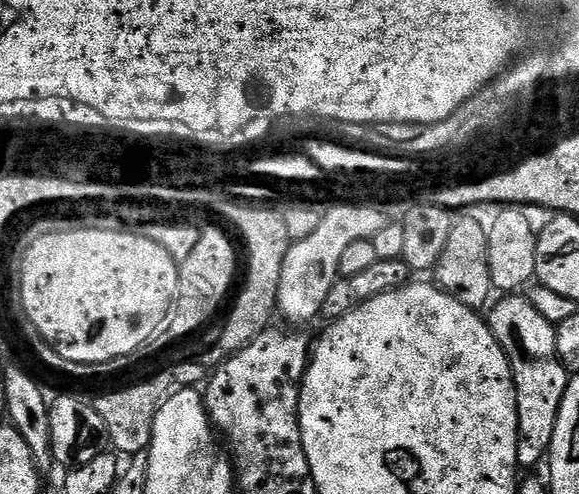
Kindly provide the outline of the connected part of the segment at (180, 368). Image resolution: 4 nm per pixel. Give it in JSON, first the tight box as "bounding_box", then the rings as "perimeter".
{"bounding_box":[92,360,206,455],"perimeter":[[[200,360],[197,361],[185,361],[182,365],[173,365],[170,369],[155,374],[150,381],[141,381],[138,385],[129,385],[126,389],[117,389],[114,393],[105,393],[101,398],[96,398],[92,402],[95,411],[99,411],[99,419],[103,419],[103,423],[107,427],[110,446],[118,454],[141,455],[148,450],[155,415],[162,403],[172,393],[176,393],[178,389],[197,387],[206,380],[206,366]]]}

